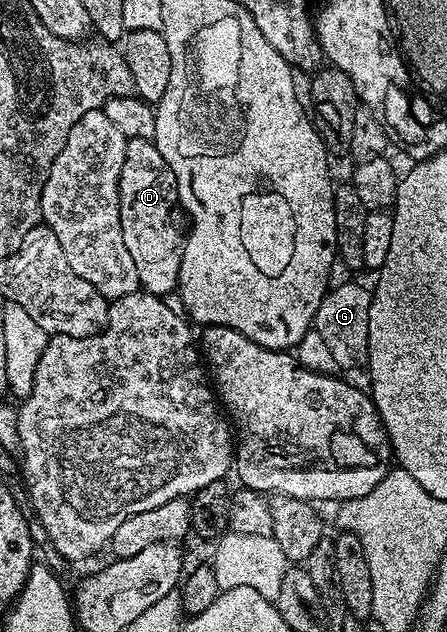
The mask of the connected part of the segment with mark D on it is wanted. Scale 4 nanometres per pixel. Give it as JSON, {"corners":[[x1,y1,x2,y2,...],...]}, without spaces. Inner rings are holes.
{"corners":[[129,138,124,151,124,167,120,167,120,183,118,184,120,199,120,231,124,231,124,244,128,247,128,255,132,255,132,263,136,263,138,284,145,292,165,298,166,293,173,294,178,287,182,249,186,245,184,232,184,210,178,200,178,184,174,178,172,167,160,155,160,151,151,139]]}

